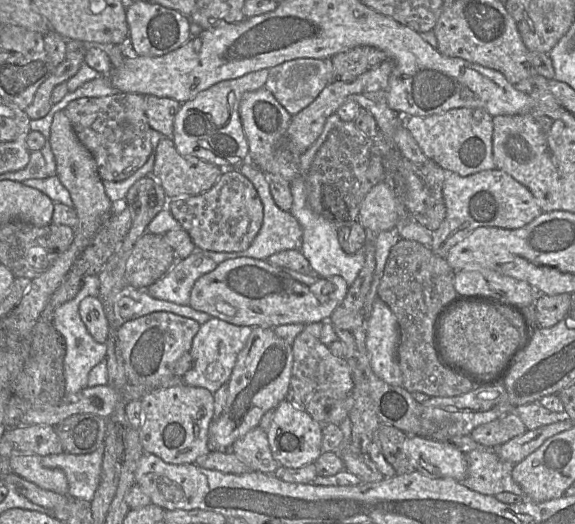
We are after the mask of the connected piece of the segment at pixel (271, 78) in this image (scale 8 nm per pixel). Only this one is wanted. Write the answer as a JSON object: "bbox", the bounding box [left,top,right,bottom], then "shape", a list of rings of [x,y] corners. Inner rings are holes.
{"bbox":[264,58,331,116],"shape":[[[296,58],[270,68],[264,88],[294,116],[310,105],[331,81],[329,60]]]}

